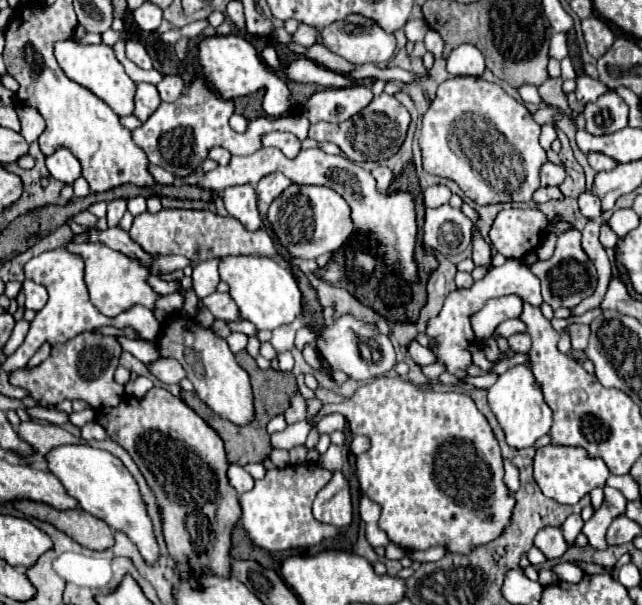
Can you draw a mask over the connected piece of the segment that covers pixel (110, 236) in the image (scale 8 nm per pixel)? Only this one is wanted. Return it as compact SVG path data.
M120 227L108 229L108 231L92 231L88 235L74 235L74 241L100 241L104 245L108 245L114 251L124 253L128 259L142 263L144 267L152 267L154 265L154 257L150 253L146 253L126 231L122 231Z

